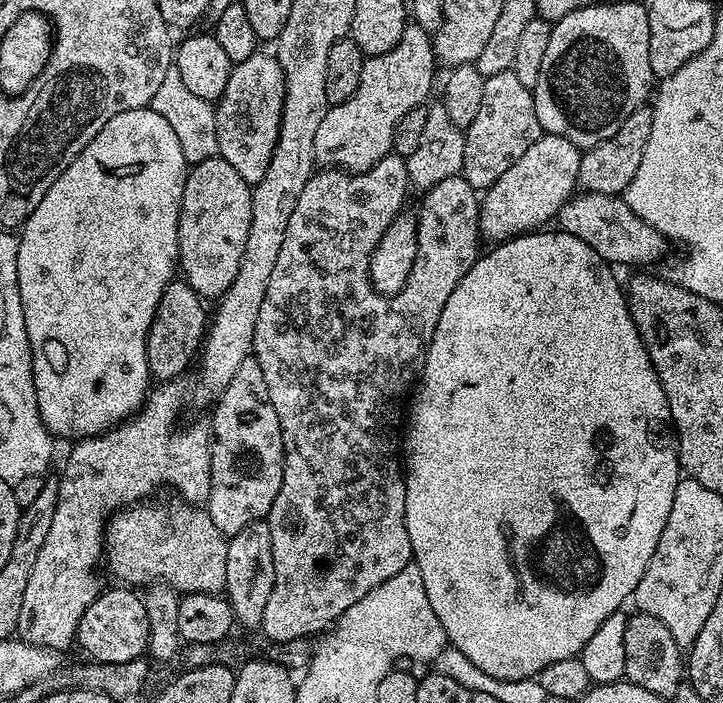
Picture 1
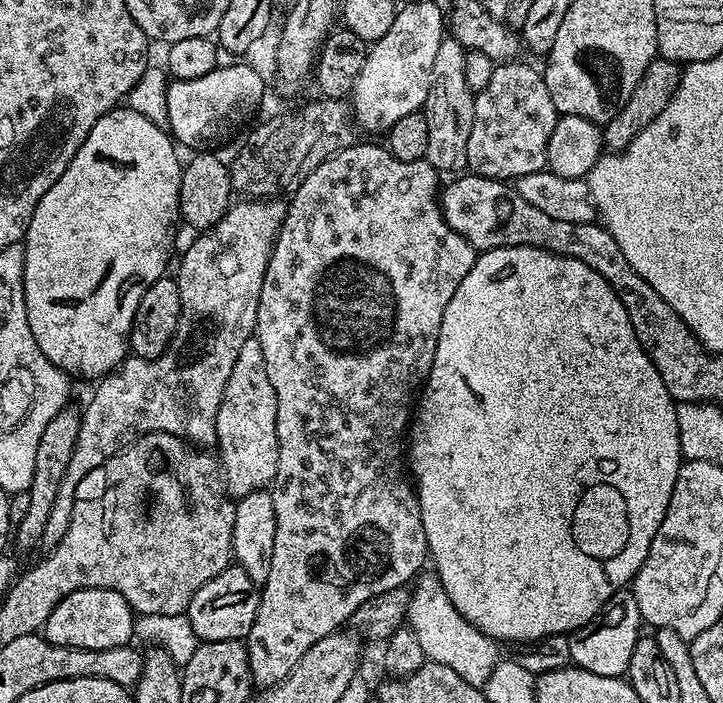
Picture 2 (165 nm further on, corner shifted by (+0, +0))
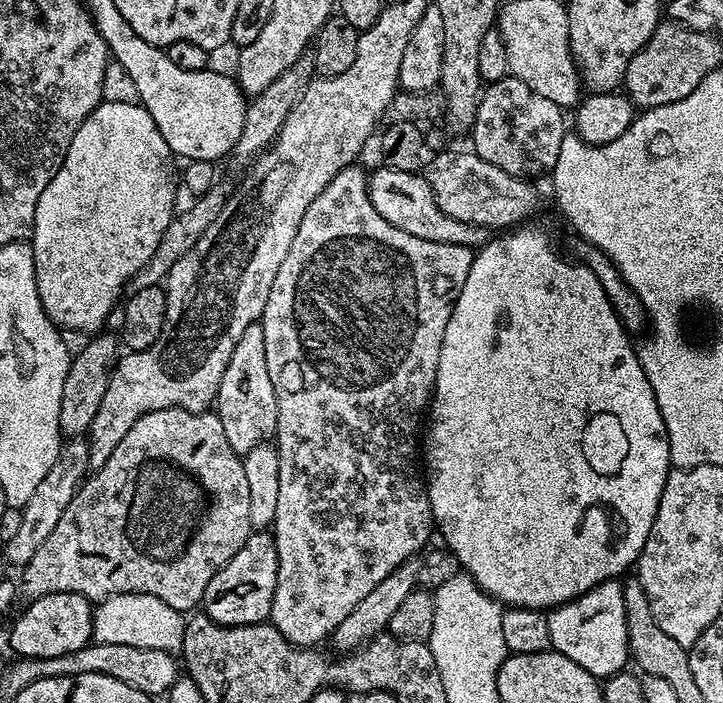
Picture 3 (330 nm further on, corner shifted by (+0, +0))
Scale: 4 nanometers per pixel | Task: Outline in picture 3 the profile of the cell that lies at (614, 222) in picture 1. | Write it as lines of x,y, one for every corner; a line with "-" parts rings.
471,150
465,152
440,152
431,157
426,169
426,179
438,206
450,218
458,218
458,222
470,222
474,226
482,226
489,230
508,230
519,225
540,204
540,196
536,193
535,183
519,176
511,176
506,170
491,165

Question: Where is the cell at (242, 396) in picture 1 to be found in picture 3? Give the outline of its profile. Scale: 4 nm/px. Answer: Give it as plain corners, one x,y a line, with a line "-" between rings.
263,323
246,326
242,338
238,338
238,346
234,346
234,354
230,354
230,362
226,362
226,374
222,374
222,382
218,386
214,411
222,422
222,430
226,430
226,442
230,442
236,452
249,452
275,437
278,398
274,394
274,382
270,382
270,370
266,370

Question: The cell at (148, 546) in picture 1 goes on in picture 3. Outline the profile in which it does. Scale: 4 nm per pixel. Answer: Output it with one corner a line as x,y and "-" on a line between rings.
181,408
154,410
150,414
142,414
142,418
138,418
138,422
130,426
130,430
126,430
126,438
122,438
122,442
114,446
114,454
110,454
110,458
106,458
106,462
81,484
70,506
66,506
62,518
58,518
58,526
54,526
50,538
46,538
42,546
38,546
34,558
30,558
30,562
24,565
22,592
23,595
25,592
28,598
59,592
77,592
93,602
101,602
109,596
122,595
125,592
140,592
160,598
167,606
188,614
195,609
192,608
195,604
197,607
203,601
206,586
210,586
210,578
214,578
214,574
218,574
218,570
222,570
222,566
226,566
226,562
230,562
230,558
234,558
234,554
242,550
252,531
254,529
250,522
250,489
246,482
244,461
241,453
234,451
230,442
226,442
226,430
222,430
222,422
216,417
215,411
191,412

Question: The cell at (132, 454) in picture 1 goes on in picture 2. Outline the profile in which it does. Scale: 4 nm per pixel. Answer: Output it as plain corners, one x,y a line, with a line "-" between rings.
244,198
241,201
241,204
233,203
214,228
201,231
197,235
200,237
184,252
184,261
174,273
180,295
180,317
168,349
153,360
129,355
115,372
109,372
97,383
100,385
96,393
89,398
88,405
83,405
78,446
74,446
66,478
62,478
62,486
58,486
58,498
54,498
54,507
50,509
50,518
46,518
42,541
45,549
50,550
62,542
62,534
66,534
66,526
70,526
78,482
82,482
90,470
97,468
137,436
145,436
147,432
165,432
187,440
193,446
215,445
218,406
222,402
230,370
234,370
234,362
238,359
238,350
242,350
242,342
253,339
266,266
286,211
285,201
280,198

